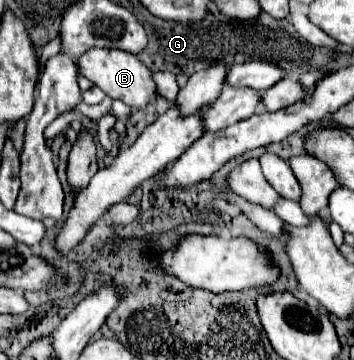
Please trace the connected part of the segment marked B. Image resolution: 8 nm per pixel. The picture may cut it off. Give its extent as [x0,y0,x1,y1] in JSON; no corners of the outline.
[78,48,156,108]

